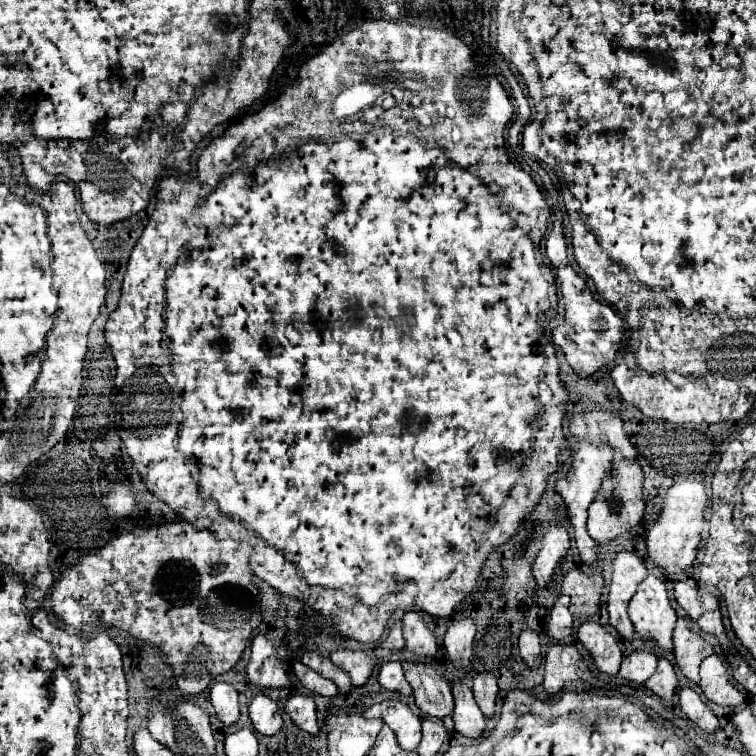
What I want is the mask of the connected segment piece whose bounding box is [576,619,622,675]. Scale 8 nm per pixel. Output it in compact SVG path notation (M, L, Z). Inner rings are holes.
M584 621L578 627L576 633L578 641L590 651L590 655L596 661L596 667L608 675L616 675L622 663L622 651L618 641L612 637L612 633L606 631L606 627L598 621Z

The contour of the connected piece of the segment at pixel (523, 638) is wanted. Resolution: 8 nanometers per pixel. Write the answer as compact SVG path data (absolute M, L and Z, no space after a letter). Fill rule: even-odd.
M522 629L520 633L520 655L528 663L528 667L538 667L542 663L542 647L540 633L534 629Z

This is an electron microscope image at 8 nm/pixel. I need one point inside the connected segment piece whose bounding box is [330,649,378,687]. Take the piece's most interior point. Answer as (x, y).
(359, 664)

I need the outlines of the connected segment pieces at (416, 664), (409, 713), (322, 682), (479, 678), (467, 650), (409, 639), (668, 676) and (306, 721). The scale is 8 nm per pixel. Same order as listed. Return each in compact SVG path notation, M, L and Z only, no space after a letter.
M402 661L408 683L412 685L414 701L424 715L446 717L452 715L454 699L450 683L432 663L420 661Z
M398 697L386 699L384 703L376 703L368 707L366 717L382 719L390 729L394 729L398 743L402 749L414 751L420 741L420 717Z
M302 661L294 663L294 667L292 667L292 669L294 669L296 677L300 679L300 683L302 683L306 689L310 689L312 693L328 695L328 697L338 695L338 687L334 685L334 681L330 681L330 679L322 677L320 673L312 671L312 669L310 669L310 667L306 667Z
M488 671L476 673L472 689L474 689L474 697L476 697L476 703L482 709L482 713L486 717L492 717L494 715L494 705L496 705L496 695L498 695L496 677Z
M460 619L454 621L444 637L444 647L448 651L450 661L454 667L462 669L470 663L472 657L472 645L474 645L474 635L476 635L476 625L472 619Z
M406 611L402 617L404 623L404 639L406 639L406 647L410 651L414 651L420 659L424 657L434 657L438 653L438 645L436 645L436 637L434 633L428 629L428 625L424 623L424 619L420 617L418 611Z
M658 657L658 667L656 667L654 675L644 685L652 693L656 693L658 697L670 699L674 695L674 691L676 691L676 685L678 685L678 679L676 679L672 663L666 657Z
M294 695L294 699L290 703L286 703L284 711L304 731L308 731L312 735L316 735L320 731L320 725L318 725L318 719L316 719L316 705L314 705L312 697L308 697L308 695Z

